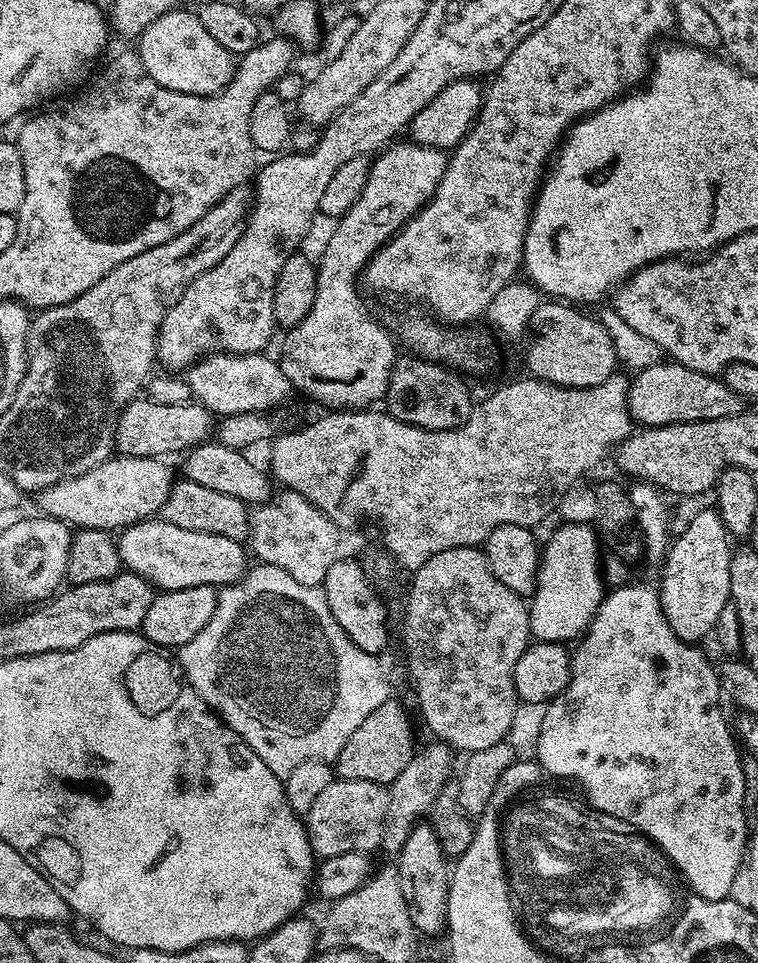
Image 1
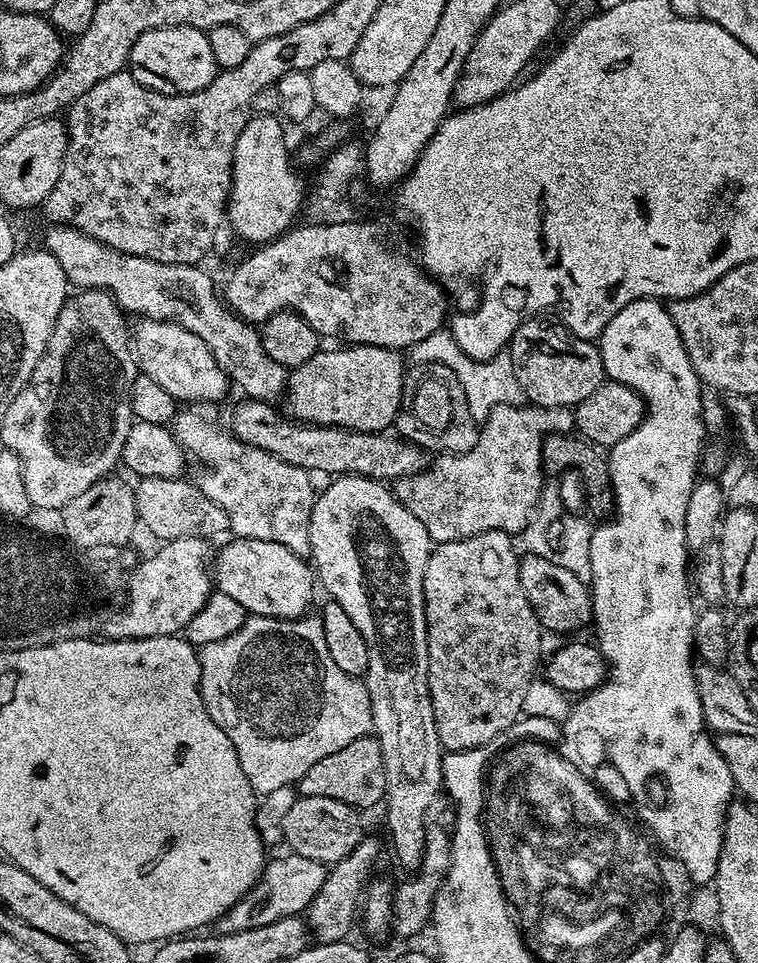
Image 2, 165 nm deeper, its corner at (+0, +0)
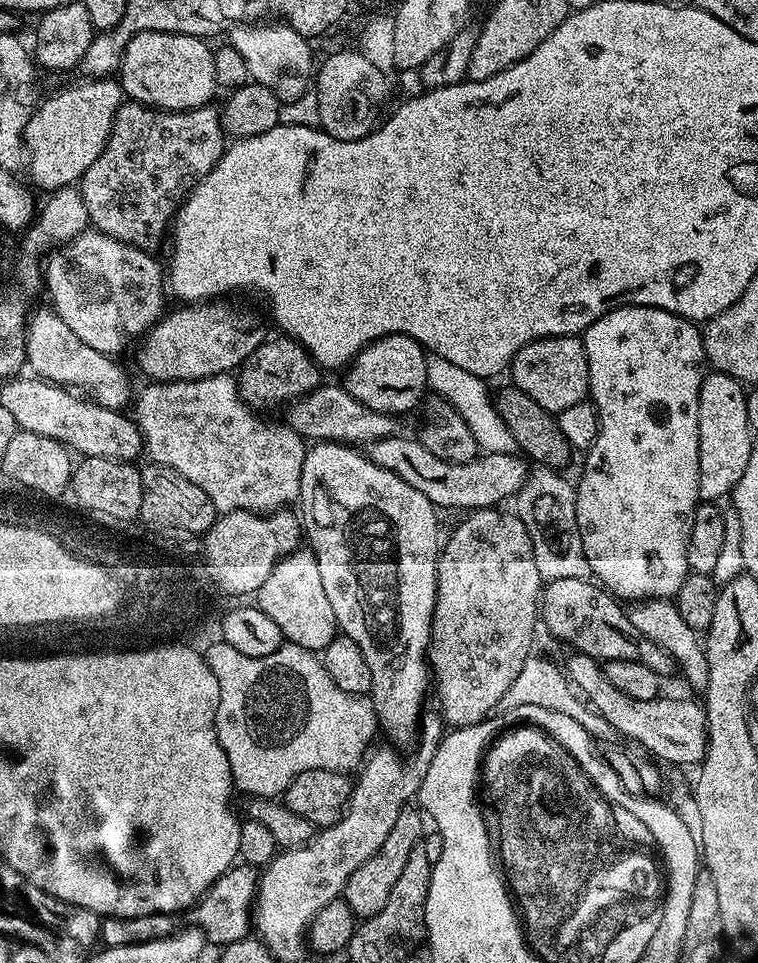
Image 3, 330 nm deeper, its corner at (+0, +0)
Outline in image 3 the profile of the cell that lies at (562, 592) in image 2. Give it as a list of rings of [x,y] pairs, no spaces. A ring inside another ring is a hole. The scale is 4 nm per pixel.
[[[575,576],[547,581],[540,597],[539,619],[543,627],[544,624],[548,627],[550,635],[569,644],[579,655],[601,662],[642,662],[642,666],[650,666],[650,670],[662,678],[668,678],[674,672],[671,654],[662,650],[658,642],[646,638],[642,630],[637,630],[634,622],[630,622],[625,605],[591,579]]]

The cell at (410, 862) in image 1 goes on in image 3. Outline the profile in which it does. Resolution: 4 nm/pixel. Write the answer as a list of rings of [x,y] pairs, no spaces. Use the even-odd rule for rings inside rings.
[[[316,442],[304,453],[298,512],[302,517],[302,532],[306,537],[307,547],[318,558],[318,570],[322,574],[322,587],[326,589],[326,598],[330,598],[330,606],[334,606],[339,631],[343,635],[354,638],[354,642],[358,642],[358,646],[366,658],[366,666],[370,666],[370,682],[372,683],[370,699],[379,727],[382,729],[383,735],[385,732],[390,739],[397,740],[397,742],[392,741],[397,745],[408,743],[411,745],[417,739],[422,713],[425,711],[425,709],[423,710],[424,695],[430,692],[430,664],[426,657],[429,655],[432,643],[432,615],[436,609],[436,561],[440,559],[442,547],[440,520],[436,517],[438,509],[430,502],[430,498],[426,498],[426,494],[422,494],[422,490],[414,490],[414,486],[410,486],[410,482],[402,482],[402,478],[398,478],[398,474],[390,474],[390,470],[378,466],[359,447],[339,442]]]

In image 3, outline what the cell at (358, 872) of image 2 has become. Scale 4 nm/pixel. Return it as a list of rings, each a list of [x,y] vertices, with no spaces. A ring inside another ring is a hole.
[[[405,806],[398,814],[398,822],[394,822],[390,834],[386,834],[386,842],[382,842],[380,849],[370,858],[366,858],[366,862],[362,862],[362,866],[358,866],[354,874],[348,876],[342,899],[360,920],[370,919],[382,910],[382,906],[386,906],[386,898],[390,898],[394,882],[398,882],[403,868],[406,867],[406,858],[410,858],[410,850],[417,848],[423,841],[420,840],[424,836],[423,819],[425,820],[425,817],[419,807]]]

